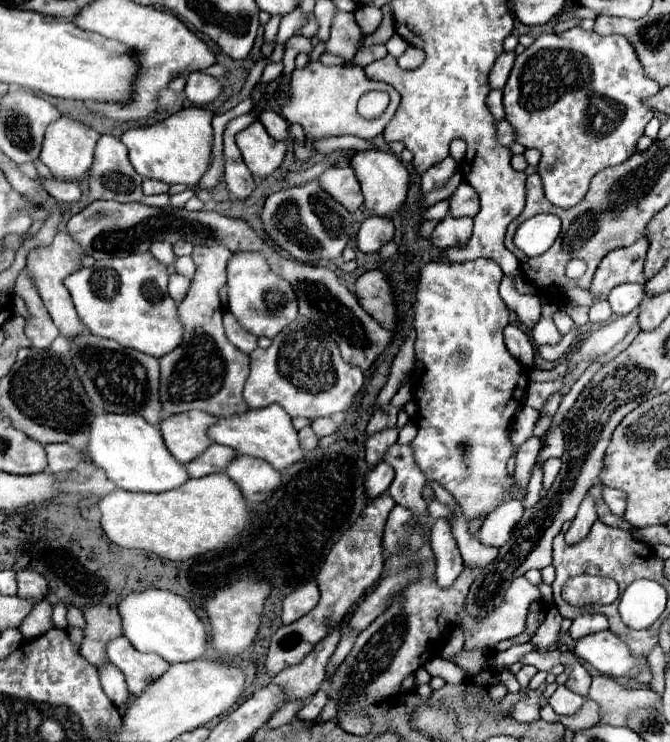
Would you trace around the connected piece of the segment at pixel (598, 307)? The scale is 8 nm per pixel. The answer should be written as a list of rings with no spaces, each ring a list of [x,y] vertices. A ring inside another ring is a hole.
[[[600,301],[600,303],[596,303],[596,305],[590,307],[590,321],[592,323],[604,323],[610,317],[612,317],[612,309],[608,307],[606,301]]]

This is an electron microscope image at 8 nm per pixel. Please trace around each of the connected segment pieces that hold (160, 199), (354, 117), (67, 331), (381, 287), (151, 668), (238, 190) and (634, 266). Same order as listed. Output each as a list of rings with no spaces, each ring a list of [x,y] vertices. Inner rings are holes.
[[[102,135],[98,145],[96,145],[96,153],[94,153],[94,165],[90,169],[90,199],[114,199],[120,203],[142,203],[148,207],[172,207],[170,205],[170,197],[168,195],[152,195],[146,197],[142,193],[142,179],[140,175],[134,171],[134,167],[128,161],[126,155],[126,147],[120,143],[120,139],[112,137],[112,135]]]
[[[310,61],[308,67],[296,68],[293,71],[288,94],[283,95],[279,89],[276,90],[276,101],[282,107],[282,115],[290,123],[300,123],[304,127],[304,133],[306,133],[306,139],[302,143],[294,141],[294,159],[296,161],[314,159],[318,155],[314,143],[322,137],[356,135],[356,137],[362,137],[368,141],[378,137],[384,131],[384,127],[388,125],[388,121],[392,119],[392,115],[396,113],[396,107],[400,103],[400,95],[394,87],[366,79],[362,67],[358,67],[358,65],[354,65],[354,67],[348,67],[348,65],[328,67],[328,65],[322,65],[320,61]],[[372,89],[390,91],[390,105],[382,117],[366,121],[356,113],[356,103],[358,103],[360,95],[364,95],[366,91],[372,91]]]
[[[60,231],[56,233],[50,247],[36,247],[36,249],[30,249],[26,253],[26,271],[32,277],[32,281],[36,283],[34,287],[36,287],[38,295],[42,297],[42,301],[44,301],[50,317],[54,319],[56,327],[60,329],[60,335],[66,339],[72,339],[72,337],[86,331],[84,325],[80,323],[78,315],[76,315],[76,309],[74,309],[72,299],[68,295],[68,289],[62,283],[62,279],[66,275],[80,269],[80,257],[84,257],[84,251],[80,251],[80,247],[76,247],[76,243],[72,243],[72,237],[68,233],[60,233]]]
[[[378,269],[364,271],[354,283],[354,293],[358,297],[358,303],[364,307],[364,311],[370,317],[374,317],[382,327],[388,329],[396,327],[396,309],[394,309],[390,281],[382,271]]]
[[[124,635],[108,643],[108,659],[124,673],[128,691],[132,695],[144,691],[144,687],[152,683],[152,679],[158,679],[168,669],[168,663],[160,655],[136,651]]]
[[[246,113],[246,115],[232,119],[224,131],[224,179],[226,179],[228,191],[234,199],[246,199],[256,187],[248,167],[242,161],[240,149],[234,143],[234,135],[254,121],[256,121],[256,115]]]
[[[638,239],[630,247],[620,247],[620,249],[610,251],[596,269],[590,293],[606,299],[608,291],[616,285],[622,285],[622,283],[644,285],[648,281],[642,271],[646,251],[648,251],[646,239]]]

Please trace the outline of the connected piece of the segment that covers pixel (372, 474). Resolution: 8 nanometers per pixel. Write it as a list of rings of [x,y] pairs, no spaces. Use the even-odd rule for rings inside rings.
[[[378,463],[366,475],[366,493],[368,493],[368,497],[378,497],[378,495],[386,493],[392,479],[394,479],[392,467],[388,467],[386,463]]]

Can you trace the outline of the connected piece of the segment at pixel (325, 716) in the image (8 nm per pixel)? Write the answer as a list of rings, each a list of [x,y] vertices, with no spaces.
[[[330,701],[322,710],[320,717],[308,722],[308,725],[316,724],[316,723],[323,723],[324,721],[333,719],[337,714],[337,707],[338,706],[336,702]]]

